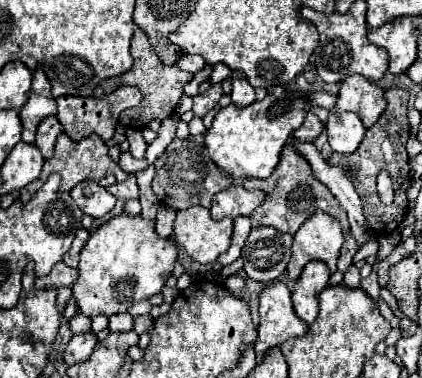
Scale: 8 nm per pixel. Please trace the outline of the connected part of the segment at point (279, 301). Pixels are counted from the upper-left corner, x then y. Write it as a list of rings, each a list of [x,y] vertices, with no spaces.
[[[275,282],[259,294],[259,316],[259,336],[253,344],[257,362],[263,360],[269,348],[281,346],[289,338],[303,336],[309,330],[307,322],[297,318],[291,304],[291,292],[283,282]]]

